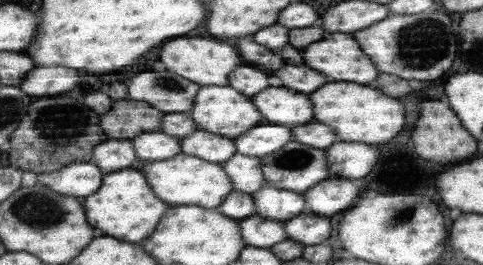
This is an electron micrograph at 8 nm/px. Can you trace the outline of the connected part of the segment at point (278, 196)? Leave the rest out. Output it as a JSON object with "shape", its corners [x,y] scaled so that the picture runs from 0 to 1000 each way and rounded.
{"shape":[[[551,698],[522,736],[532,781],[530,808],[538,808],[551,826],[592,834],[592,826],[605,826],[605,819],[629,804],[629,789],[634,789],[631,743],[609,717]]]}

